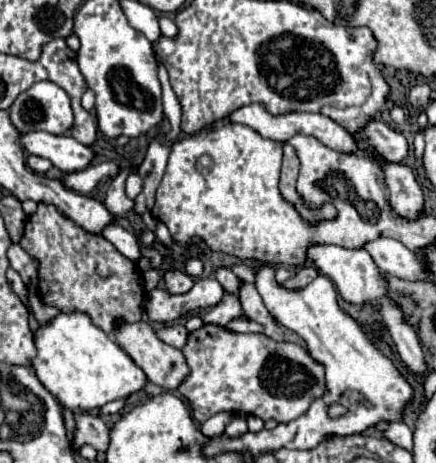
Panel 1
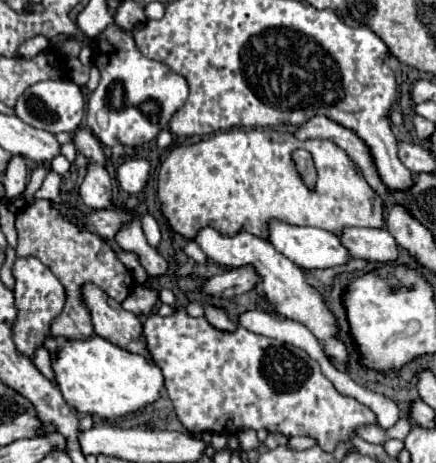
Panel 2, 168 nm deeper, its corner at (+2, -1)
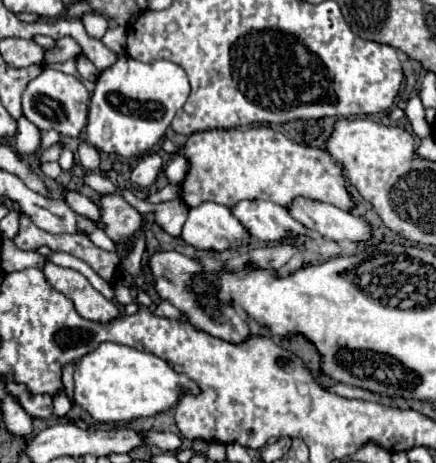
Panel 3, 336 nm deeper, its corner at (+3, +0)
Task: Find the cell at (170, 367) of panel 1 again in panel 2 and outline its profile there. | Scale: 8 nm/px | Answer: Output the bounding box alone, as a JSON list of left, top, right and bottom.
[81,283,153,361]

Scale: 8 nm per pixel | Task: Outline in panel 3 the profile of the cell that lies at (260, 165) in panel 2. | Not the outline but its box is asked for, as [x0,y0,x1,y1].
[180,126,356,212]

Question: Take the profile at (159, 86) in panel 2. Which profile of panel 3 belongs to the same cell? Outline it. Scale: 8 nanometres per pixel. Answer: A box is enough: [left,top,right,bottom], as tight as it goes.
[86,60,190,156]

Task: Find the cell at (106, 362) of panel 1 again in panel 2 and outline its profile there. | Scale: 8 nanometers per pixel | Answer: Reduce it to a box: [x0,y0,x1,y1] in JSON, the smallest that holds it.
[53,335,163,419]

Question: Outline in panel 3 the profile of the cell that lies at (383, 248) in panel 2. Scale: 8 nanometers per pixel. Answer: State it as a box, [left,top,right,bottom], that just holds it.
[288,198,374,244]

